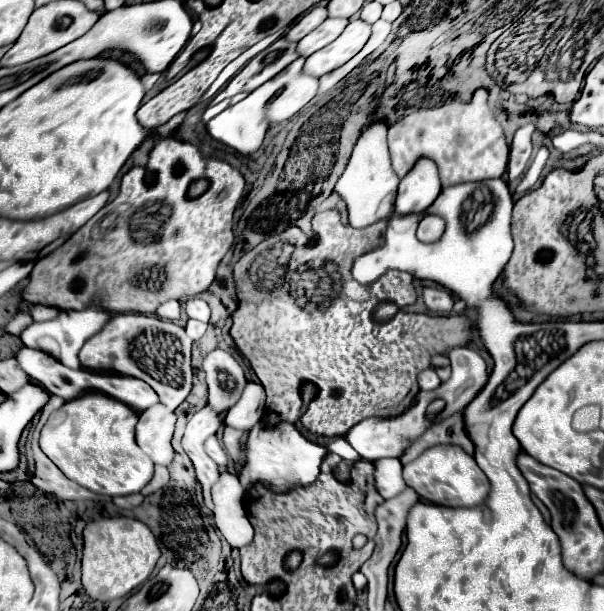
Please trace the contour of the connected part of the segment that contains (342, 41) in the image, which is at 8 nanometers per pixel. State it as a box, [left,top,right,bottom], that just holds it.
[303,18,371,78]

